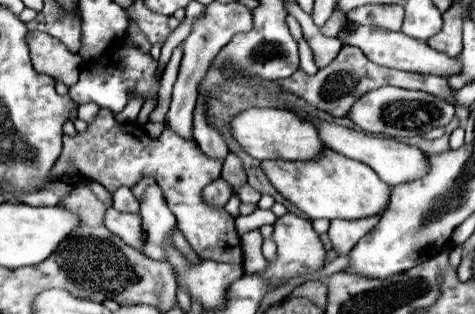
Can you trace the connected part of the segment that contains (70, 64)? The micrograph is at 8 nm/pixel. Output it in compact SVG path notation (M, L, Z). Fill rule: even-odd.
M31 32L27 42L37 72L49 74L55 80L65 82L67 86L73 86L79 80L83 64L83 58L79 54L71 54L65 44L41 32Z

